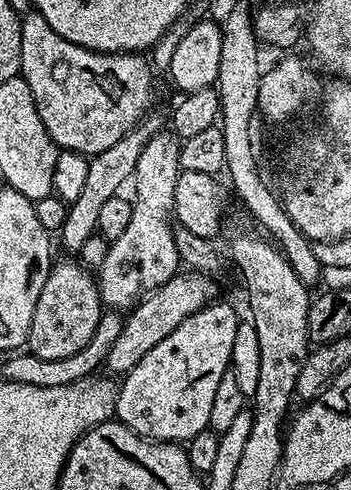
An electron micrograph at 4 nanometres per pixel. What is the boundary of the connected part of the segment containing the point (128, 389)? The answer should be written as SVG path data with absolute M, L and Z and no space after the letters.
M214 302L201 308L191 318L187 318L155 350L147 350L141 361L124 373L117 389L116 419L126 424L136 436L143 436L154 442L188 442L206 431L211 418L211 405L215 399L215 389L223 374L230 371L231 345L235 343L235 330L239 315L229 304Z

